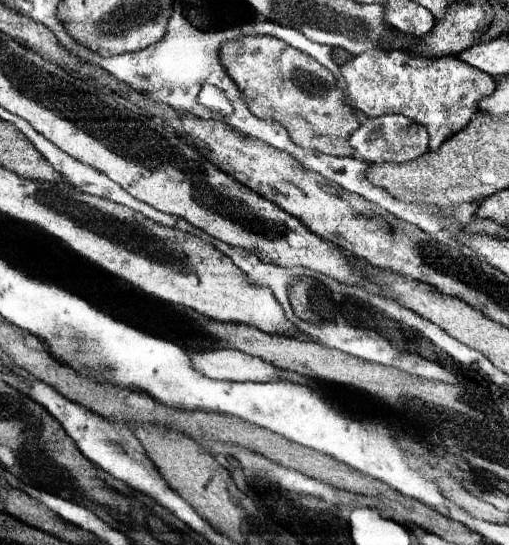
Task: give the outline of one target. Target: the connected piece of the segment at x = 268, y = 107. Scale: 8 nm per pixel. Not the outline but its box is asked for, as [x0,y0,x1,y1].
[221,35,359,155]

